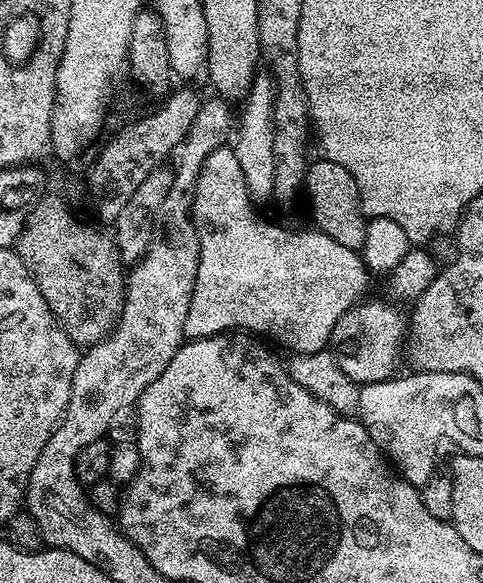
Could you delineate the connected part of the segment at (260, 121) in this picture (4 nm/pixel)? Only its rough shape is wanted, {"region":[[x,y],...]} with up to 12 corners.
{"region":[[257,71],[238,114],[233,150],[253,205],[273,197],[273,102]]}

